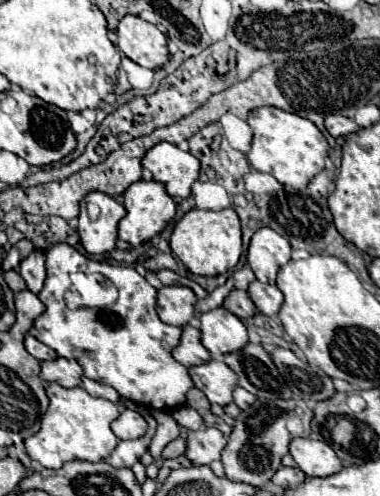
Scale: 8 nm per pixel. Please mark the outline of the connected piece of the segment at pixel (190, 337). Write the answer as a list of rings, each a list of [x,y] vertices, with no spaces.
[[[184,326],[180,344],[178,344],[178,348],[174,348],[172,356],[186,368],[200,366],[210,360],[210,352],[200,342],[200,330],[196,330],[192,326]]]

